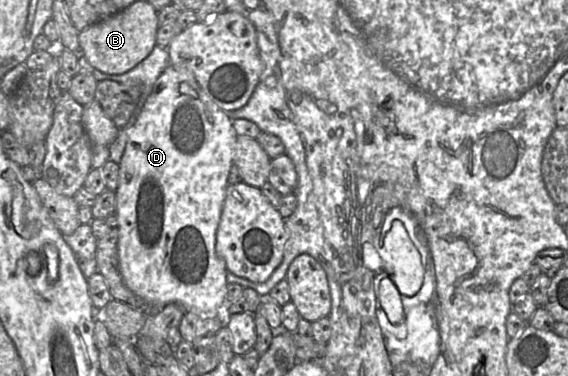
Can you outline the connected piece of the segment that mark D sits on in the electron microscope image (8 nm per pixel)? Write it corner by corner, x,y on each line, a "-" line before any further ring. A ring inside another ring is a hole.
170,64
157,79
151,94
147,98
134,127
130,131
122,160
119,164
119,184
116,190
116,212
118,215
119,239
117,244
119,270
122,279
135,295
151,308
161,308
169,303
177,303
185,312
197,315
223,313
227,303
227,269
225,262
216,254
216,232
220,221
222,206
226,196
228,176
233,165
238,135
233,120
228,113
220,109
202,91
193,74
177,69

